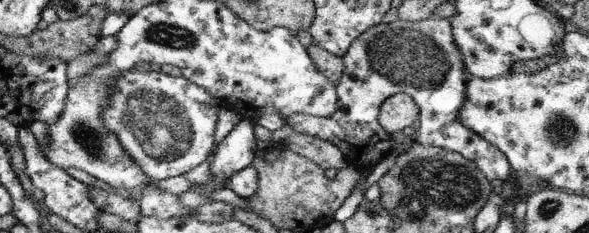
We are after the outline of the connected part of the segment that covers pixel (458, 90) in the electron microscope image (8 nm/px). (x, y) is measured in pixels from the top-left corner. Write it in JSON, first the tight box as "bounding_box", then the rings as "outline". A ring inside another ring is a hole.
{"bounding_box":[284,17,512,191],"outline":[[[430,17],[421,21],[404,21],[397,18],[387,24],[376,24],[373,28],[367,28],[365,32],[353,40],[341,60],[343,60],[343,72],[339,82],[334,86],[337,102],[333,114],[326,118],[307,114],[293,114],[284,120],[284,124],[287,124],[294,133],[319,138],[323,142],[337,146],[339,152],[343,154],[343,160],[348,165],[350,174],[356,173],[356,170],[359,173],[367,173],[367,168],[378,164],[392,152],[397,151],[399,154],[399,151],[408,151],[414,142],[423,146],[439,147],[446,151],[456,152],[464,159],[473,161],[491,184],[491,191],[501,190],[503,182],[511,176],[512,168],[507,159],[498,148],[483,140],[475,132],[471,132],[469,128],[465,128],[463,124],[459,124],[459,120],[457,120],[457,112],[461,110],[461,104],[465,102],[465,82],[468,75],[465,72],[465,66],[461,64],[461,56],[457,54],[457,48],[453,44],[449,18]],[[399,92],[412,97],[418,106],[419,121],[416,140],[410,136],[404,136],[402,132],[389,134],[377,122],[381,103],[389,96]]]}

